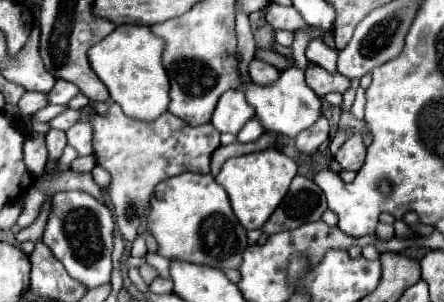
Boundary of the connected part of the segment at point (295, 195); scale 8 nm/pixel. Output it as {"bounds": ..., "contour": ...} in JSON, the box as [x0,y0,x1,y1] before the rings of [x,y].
{"bounds":[262,175,328,235],"contour":[[[296,175],[284,201],[272,213],[272,217],[268,219],[262,231],[272,235],[272,233],[296,229],[304,223],[320,221],[326,209],[328,205],[324,203],[324,191],[320,191],[320,187],[316,187],[312,179],[304,175]]]}

